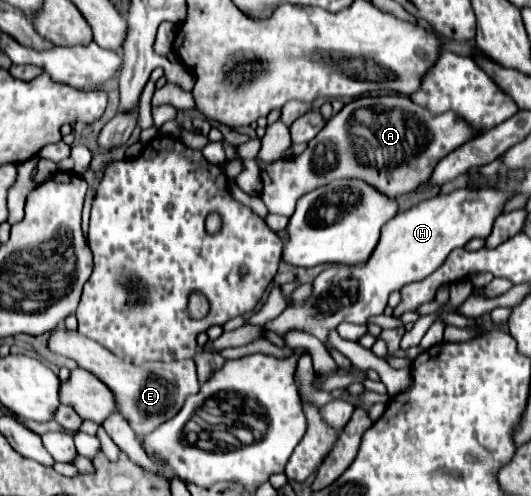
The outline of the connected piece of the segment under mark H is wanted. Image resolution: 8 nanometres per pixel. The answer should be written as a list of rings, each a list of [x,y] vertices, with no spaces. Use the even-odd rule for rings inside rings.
[[[460,188],[444,196],[434,196],[422,200],[420,204],[412,206],[396,214],[384,228],[380,242],[368,262],[356,266],[336,266],[324,270],[314,280],[314,294],[308,308],[308,300],[304,306],[286,308],[278,318],[268,322],[264,328],[274,330],[276,334],[284,334],[292,328],[306,330],[322,340],[328,352],[339,368],[344,369],[348,375],[352,373],[351,362],[340,352],[328,344],[328,330],[336,328],[340,322],[354,322],[366,324],[370,316],[382,314],[388,302],[388,294],[400,290],[408,282],[416,282],[432,274],[452,252],[454,248],[462,248],[472,238],[486,238],[492,230],[494,220],[502,214],[504,204],[510,196],[504,192],[496,192],[496,188]],[[328,304],[334,306],[334,312],[328,312]]]

